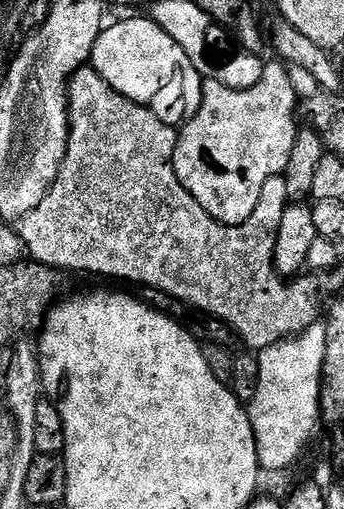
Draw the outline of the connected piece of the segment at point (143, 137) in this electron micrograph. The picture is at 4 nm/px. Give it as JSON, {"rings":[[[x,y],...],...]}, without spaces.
{"rings":[[[82,67],[74,73],[73,78],[69,81],[69,143],[65,147],[65,152],[60,158],[59,164],[61,170],[59,175],[55,179],[55,183],[51,187],[51,191],[43,199],[43,203],[39,203],[39,207],[35,207],[35,211],[31,211],[25,217],[21,218],[19,222],[19,236],[21,239],[22,246],[27,250],[27,253],[30,253],[32,260],[39,265],[50,265],[52,269],[60,269],[62,271],[68,271],[70,269],[73,273],[98,273],[101,277],[118,277],[121,281],[142,281],[145,285],[150,285],[153,289],[158,289],[156,292],[158,294],[164,295],[166,297],[173,297],[176,301],[180,301],[182,305],[188,307],[190,310],[193,309],[202,309],[205,313],[214,313],[221,321],[229,321],[229,325],[234,329],[235,332],[241,336],[241,341],[246,350],[249,351],[260,351],[271,347],[275,343],[280,341],[285,341],[289,337],[296,337],[297,334],[303,332],[307,327],[318,324],[319,317],[317,317],[317,312],[321,309],[321,289],[317,286],[317,281],[313,277],[305,277],[306,275],[298,276],[296,279],[289,280],[283,277],[280,277],[277,273],[277,268],[273,266],[273,252],[275,251],[275,239],[279,235],[279,219],[283,215],[285,206],[287,204],[286,198],[283,196],[287,194],[287,183],[285,182],[284,176],[272,177],[267,179],[267,183],[263,183],[263,195],[259,199],[259,203],[255,207],[255,211],[251,215],[251,219],[244,221],[242,225],[224,225],[215,220],[211,215],[207,215],[207,211],[203,211],[203,207],[199,203],[195,203],[195,199],[187,191],[187,187],[183,187],[183,183],[179,183],[179,175],[175,175],[175,167],[173,166],[173,156],[175,155],[175,147],[177,146],[177,138],[179,136],[178,130],[175,128],[168,120],[164,121],[157,113],[152,113],[154,110],[147,105],[140,105],[135,103],[131,99],[127,99],[123,95],[119,95],[119,91],[115,91],[115,87],[111,87],[105,80],[101,78],[98,73],[93,70],[92,67]]]}

